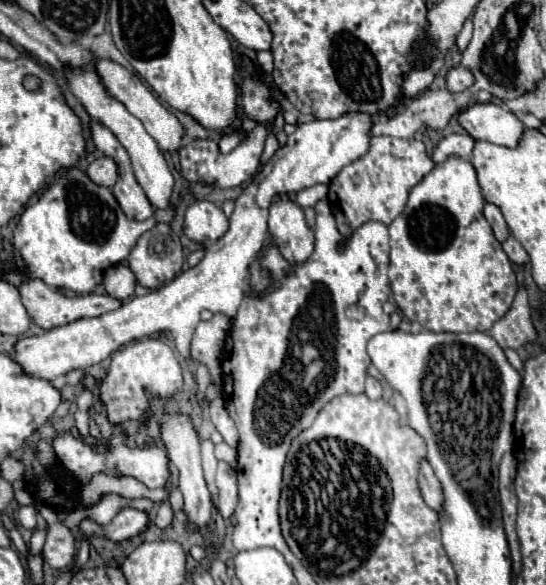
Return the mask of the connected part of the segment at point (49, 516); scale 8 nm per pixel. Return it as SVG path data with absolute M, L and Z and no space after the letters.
M42 505L38 509L42 517L48 521L48 535L46 535L46 545L42 549L44 561L54 567L54 569L64 569L72 565L74 555L76 555L76 537L70 527L66 527L58 517L56 511L48 505Z

